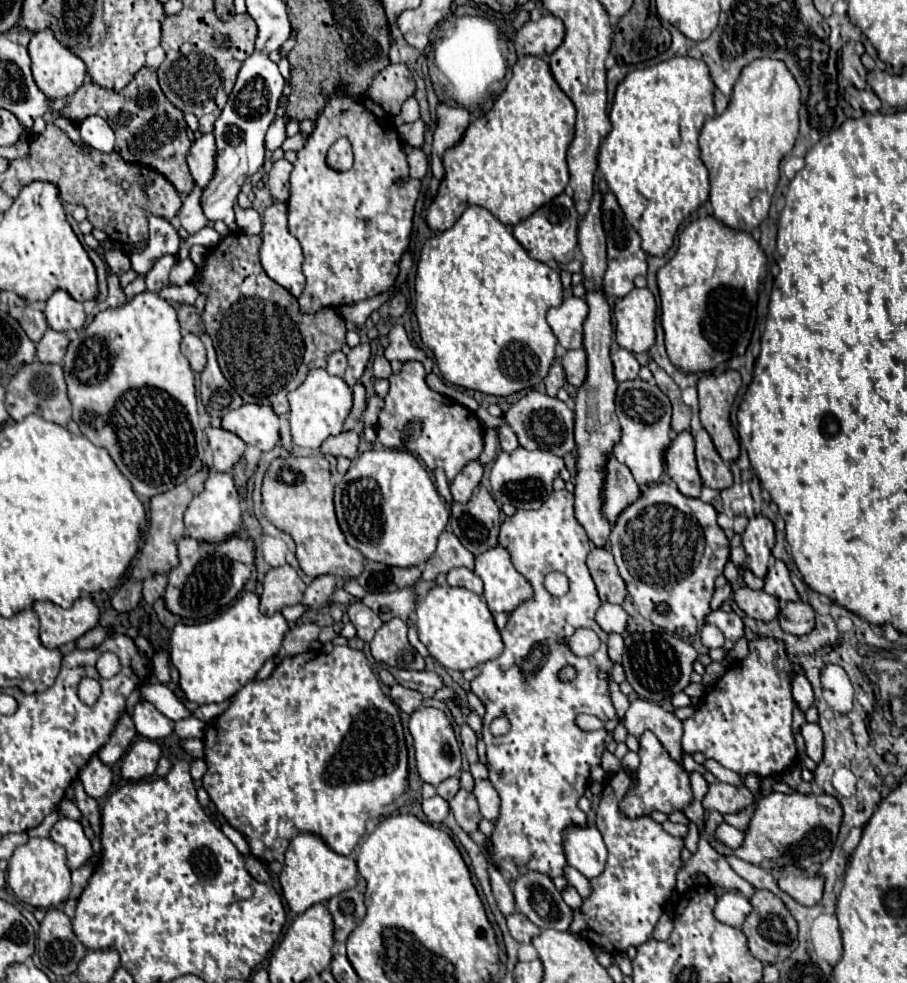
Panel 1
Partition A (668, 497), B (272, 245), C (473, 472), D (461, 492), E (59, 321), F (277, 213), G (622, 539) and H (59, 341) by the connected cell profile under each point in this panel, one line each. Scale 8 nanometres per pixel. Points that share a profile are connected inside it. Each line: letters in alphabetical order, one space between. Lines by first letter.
A G
B F
C D
E
H

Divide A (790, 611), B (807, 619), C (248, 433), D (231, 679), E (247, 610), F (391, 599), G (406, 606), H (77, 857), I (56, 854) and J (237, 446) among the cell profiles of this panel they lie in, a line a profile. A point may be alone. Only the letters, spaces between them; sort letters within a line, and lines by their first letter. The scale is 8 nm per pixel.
A B
C
D E
F G
H
I
J

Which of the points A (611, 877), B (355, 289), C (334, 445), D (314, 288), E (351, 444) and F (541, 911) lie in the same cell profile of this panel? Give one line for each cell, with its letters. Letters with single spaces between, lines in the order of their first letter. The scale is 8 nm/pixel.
A
B D
C E
F

